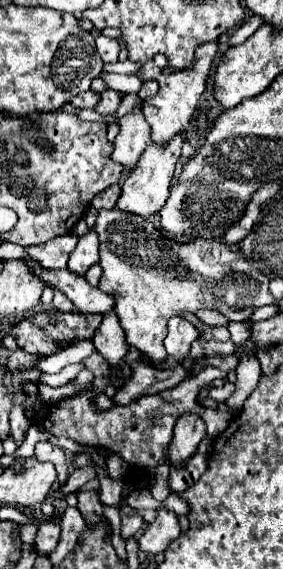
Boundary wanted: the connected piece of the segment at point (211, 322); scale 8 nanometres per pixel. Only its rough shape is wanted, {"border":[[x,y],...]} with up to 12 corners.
{"border":[[204,309],[195,315],[208,326],[227,326],[229,322],[216,310]]}

